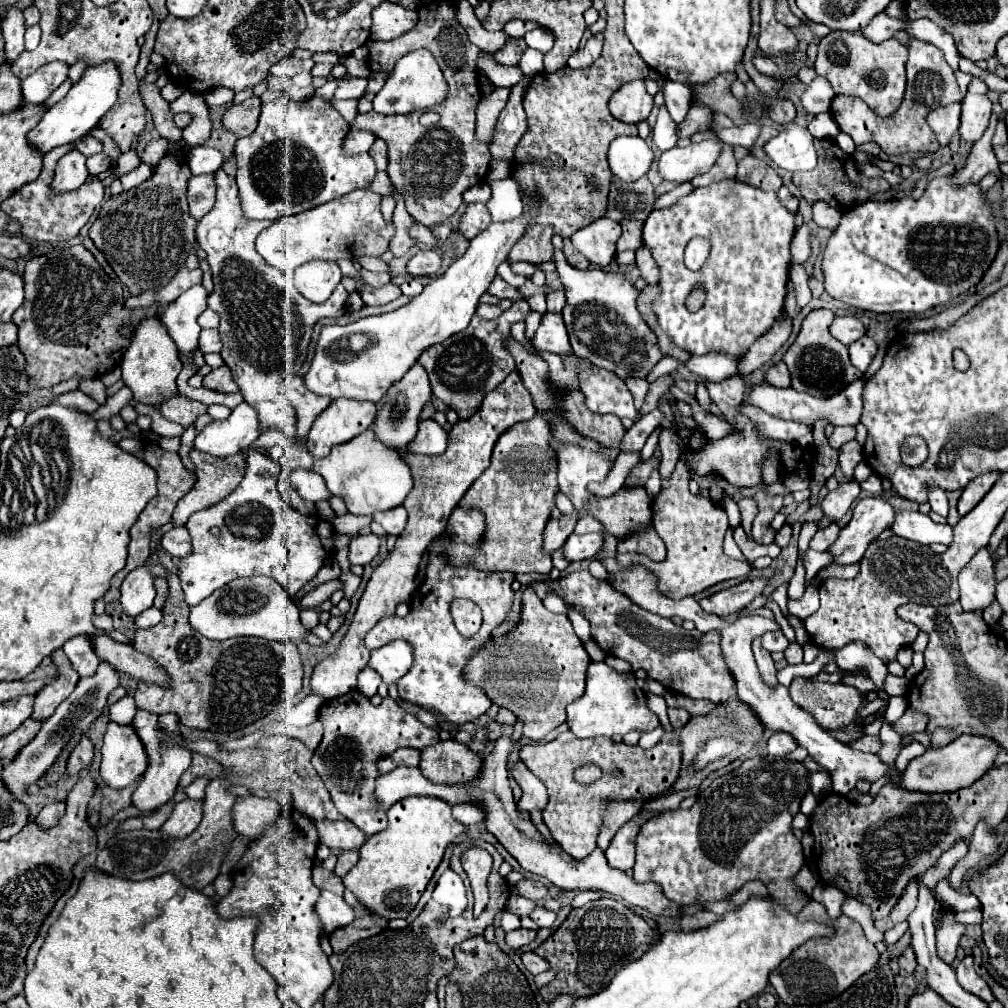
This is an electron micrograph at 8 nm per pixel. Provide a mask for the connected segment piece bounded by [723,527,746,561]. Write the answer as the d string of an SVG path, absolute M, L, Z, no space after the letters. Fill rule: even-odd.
M728 528L724 538L724 552L731 558L737 559L740 561L746 561L744 555L742 554L740 548L733 539L733 529Z

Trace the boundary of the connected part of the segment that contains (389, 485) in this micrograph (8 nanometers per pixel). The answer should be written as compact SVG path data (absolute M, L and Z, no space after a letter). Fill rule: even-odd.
M372 431L360 433L356 439L342 443L332 449L332 453L312 469L320 473L332 495L344 499L346 507L354 515L374 515L378 511L388 511L406 499L412 489L412 475L408 465L396 455L396 451L388 451L382 443L372 439Z

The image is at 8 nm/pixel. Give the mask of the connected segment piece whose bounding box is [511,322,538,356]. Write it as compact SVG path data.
M518 322L512 325L511 335L531 354L538 356L538 353L530 347L530 343L525 337L525 324L524 322Z

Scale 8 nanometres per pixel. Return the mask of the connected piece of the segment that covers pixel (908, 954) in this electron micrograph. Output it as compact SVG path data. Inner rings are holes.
M908 947L908 949L898 957L898 963L900 963L900 971L902 971L900 975L902 975L902 977L908 977L908 975L914 973L918 961L916 961L916 955L914 955L912 947Z

